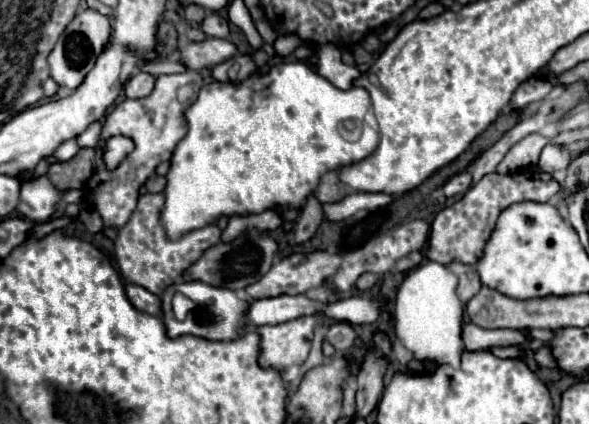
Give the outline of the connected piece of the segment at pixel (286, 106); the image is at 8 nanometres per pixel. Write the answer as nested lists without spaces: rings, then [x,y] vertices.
[[[283,62],[273,66],[267,74],[253,74],[251,78],[247,78],[243,84],[215,84],[211,82],[209,86],[203,86],[199,92],[197,102],[185,112],[185,118],[189,122],[189,132],[187,136],[177,144],[173,158],[171,158],[171,170],[167,174],[167,186],[165,186],[165,208],[161,214],[161,222],[167,228],[167,236],[171,238],[179,238],[181,234],[201,228],[203,224],[211,224],[215,222],[219,216],[227,216],[227,214],[259,214],[263,210],[281,206],[293,206],[299,208],[305,204],[305,198],[309,194],[315,192],[321,174],[329,172],[329,170],[339,170],[339,166],[343,164],[353,164],[359,162],[363,158],[367,158],[379,144],[379,134],[365,124],[365,114],[371,106],[371,98],[367,96],[365,88],[349,88],[349,90],[339,90],[335,88],[329,80],[325,80],[323,76],[319,76],[317,72],[313,72],[309,66],[305,66],[303,62]]]

